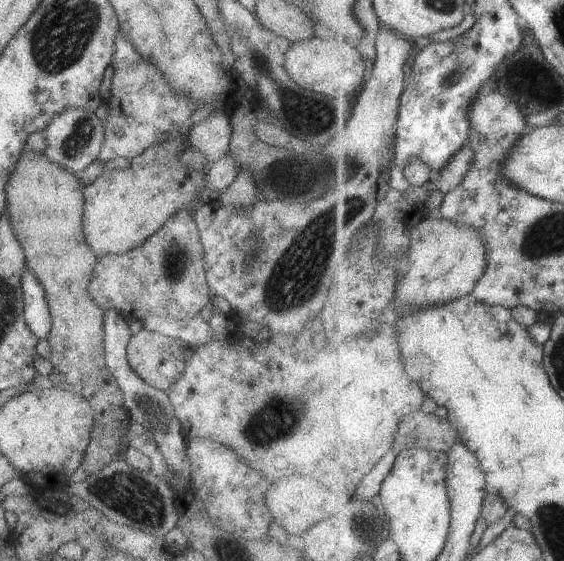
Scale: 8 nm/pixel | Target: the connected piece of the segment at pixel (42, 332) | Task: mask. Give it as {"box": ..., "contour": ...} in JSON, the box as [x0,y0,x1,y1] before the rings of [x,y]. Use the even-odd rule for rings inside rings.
{"box":[20,268,52,338],"contour":[[[27,268],[23,269],[20,282],[24,323],[35,338],[47,338],[52,322],[45,302],[43,286]]]}

